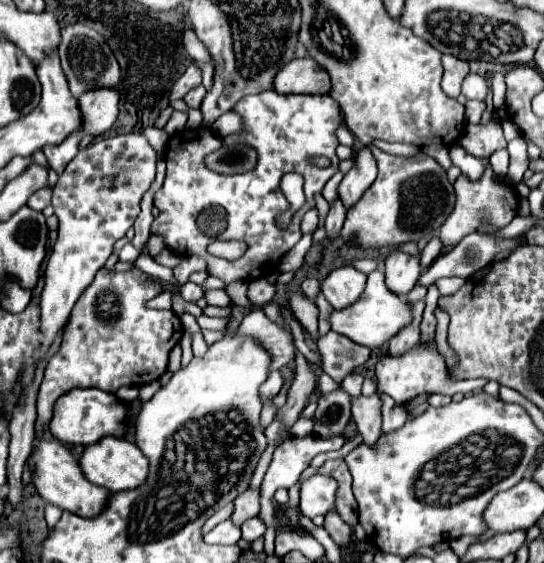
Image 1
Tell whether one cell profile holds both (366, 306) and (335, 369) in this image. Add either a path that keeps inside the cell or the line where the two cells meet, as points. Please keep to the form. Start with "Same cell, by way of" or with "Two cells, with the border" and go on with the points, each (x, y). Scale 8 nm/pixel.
Two cells, with the border (330, 330), (334, 331), (335, 333), (344, 335), (345, 337), (351, 339), (351, 341), (354, 341), (359, 345), (368, 347), (370, 350), (374, 352)

